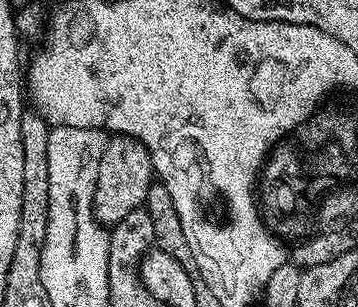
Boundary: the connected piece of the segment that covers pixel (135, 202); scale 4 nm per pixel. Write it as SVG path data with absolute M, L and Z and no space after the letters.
M114 136L107 141L100 156L100 168L96 172L94 189L94 218L103 227L124 220L128 212L139 209L148 196L148 188L155 181L154 165L144 148L134 138Z

